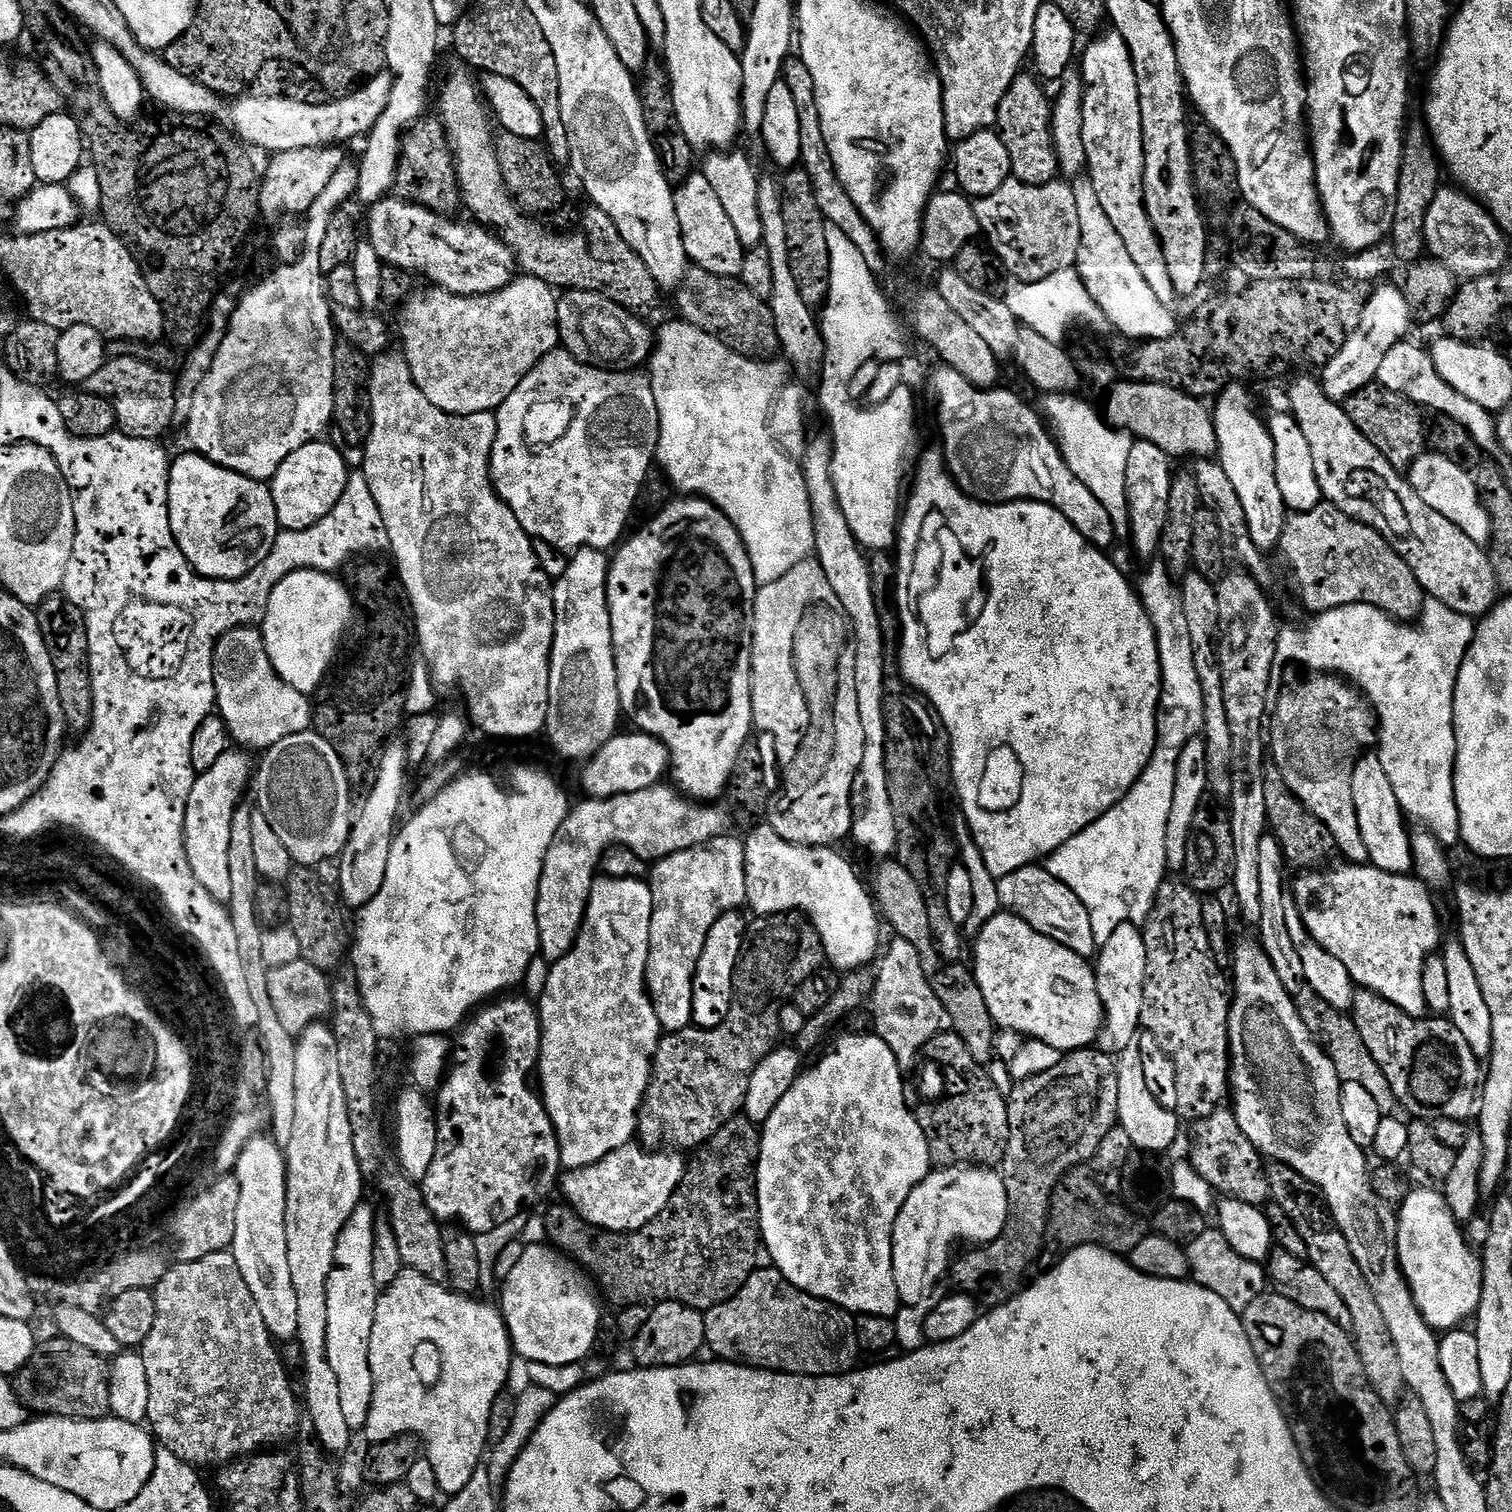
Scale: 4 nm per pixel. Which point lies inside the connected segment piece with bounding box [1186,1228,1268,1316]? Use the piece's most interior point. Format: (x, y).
(1213, 1265)

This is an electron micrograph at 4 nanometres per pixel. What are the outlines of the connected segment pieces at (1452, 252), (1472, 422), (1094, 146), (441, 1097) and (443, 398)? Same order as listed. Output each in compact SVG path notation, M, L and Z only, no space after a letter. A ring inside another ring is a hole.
M1441 187L1434 194L1424 219L1424 246L1427 255L1440 260L1461 281L1477 280L1503 272L1508 260L1509 237L1479 200L1459 187Z
M1408 343L1396 344L1390 350L1390 354L1386 354L1386 358L1382 358L1382 366L1378 366L1376 375L1380 387L1390 390L1394 394L1402 394L1407 400L1413 400L1415 404L1420 405L1421 409L1427 410L1429 413L1431 413L1430 411L1440 412L1436 414L1443 414L1447 419L1466 426L1466 430L1474 438L1474 442L1478 442L1478 446L1482 450L1495 449L1497 447L1496 422L1493 413L1478 406L1478 402L1470 402L1470 398L1458 394L1438 374L1438 370L1432 364L1431 355L1425 349L1423 352L1422 349L1415 348L1414 345Z
M1108 30L1093 40L1096 41L1085 50L1084 61L1078 65L1085 87L1082 146L1086 150L1086 176L1094 186L1094 194L1098 194L1098 202L1102 202L1102 210L1106 210L1106 218L1118 230L1134 266L1138 266L1138 274L1146 278L1146 286L1154 290L1158 302L1168 306L1177 294L1174 282L1170 282L1170 270L1166 270L1160 239L1144 205L1144 139L1138 78L1120 32Z
M508 994L503 998L493 999L483 1006L475 1009L468 1019L460 1025L454 1036L454 1043L450 1048L451 1067L447 1069L443 1077L443 1083L434 1096L436 1110L436 1125L438 1126L438 1150L434 1150L434 1162L430 1162L430 1170L422 1181L426 1206L436 1215L441 1222L457 1220L461 1229L473 1234L489 1232L494 1226L502 1226L510 1218L521 1215L527 1204L536 1204L548 1191L557 1187L562 1175L560 1163L560 1147L556 1137L556 1127L550 1122L548 1111L544 1108L544 1101L540 1099L537 1089L528 1085L528 1075L533 1075L534 1069L540 1062L540 1013L537 1005L523 994Z
M523 274L517 275L505 288L492 292L488 296L455 296L444 291L443 288L435 286L428 286L425 289L425 292L413 291L399 309L399 311L401 310L400 340L404 343L402 355L408 361L410 374L414 378L418 390L422 390L422 394L426 394L426 398L430 398L430 402L434 402L434 406L438 406L438 410L449 412L452 416L479 416L495 413L496 409L502 406L502 402L506 402L506 398L510 398L510 394L514 394L514 390L522 382L522 378L526 378L526 374L530 374L530 370L534 370L536 363L546 354L557 351L560 344L560 327L556 313L558 296L550 285L538 278Z

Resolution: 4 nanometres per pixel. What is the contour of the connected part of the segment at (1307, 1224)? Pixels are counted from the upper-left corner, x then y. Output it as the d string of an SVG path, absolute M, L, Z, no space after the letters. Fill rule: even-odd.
M1272 1162L1267 1165L1266 1171L1271 1203L1282 1206L1286 1218L1294 1222L1294 1230L1302 1234L1302 1242L1306 1242L1308 1251L1307 1263L1314 1265L1318 1274L1322 1274L1322 1278L1326 1278L1326 1282L1330 1282L1330 1286L1338 1290L1342 1302L1346 1302L1346 1310L1350 1310L1347 1321L1350 1335L1356 1343L1358 1358L1362 1358L1362 1370L1366 1370L1366 1378L1374 1394L1378 1394L1378 1398L1382 1398L1386 1405L1399 1404L1406 1394L1406 1385L1402 1362L1398 1359L1398 1349L1394 1346L1390 1326L1382 1315L1382 1309L1378 1307L1374 1290L1370 1290L1370 1282L1366 1282L1366 1274L1362 1274L1362 1266L1354 1262L1354 1254L1350 1254L1350 1242L1346 1242L1346 1234L1342 1234L1342 1230L1334 1222L1324 1195L1290 1166Z

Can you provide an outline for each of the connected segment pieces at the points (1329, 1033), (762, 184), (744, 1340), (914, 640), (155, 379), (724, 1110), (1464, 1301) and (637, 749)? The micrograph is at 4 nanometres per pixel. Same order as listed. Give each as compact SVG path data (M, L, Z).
M1307 986L1300 988L1294 994L1294 999L1302 1022L1306 1022L1306 1030L1310 1030L1310 1034L1324 1049L1341 1081L1344 1084L1362 1086L1374 1098L1381 1117L1393 1115L1398 1108L1394 1092L1390 1090L1382 1068L1378 1066L1378 1062L1374 1062L1374 1054L1366 1050L1366 1042L1362 1042L1362 1034L1358 1034L1358 1026L1352 1021L1351 1015L1348 1012L1339 1012L1337 1008L1330 1006L1330 1002L1318 998L1318 994L1314 994L1314 990Z
M761 175L758 186L758 218L762 218L762 247L770 256L770 274L772 285L766 303L774 318L776 336L780 339L780 348L785 352L787 363L797 373L808 376L812 367L824 359L824 339L820 334L818 316L813 309L802 302L802 293L798 291L798 282L794 282L794 273L790 270L790 250L786 246L786 221L782 218L782 188L770 177Z
M775 1266L767 1267L757 1267L756 1271L750 1274L750 1278L746 1278L744 1285L729 1300L704 1312L704 1325L706 1326L704 1342L707 1351L712 1351L716 1358L724 1362L739 1362L745 1366L766 1368L770 1372L785 1372L791 1376L845 1376L848 1372L853 1371L858 1364L856 1359L861 1359L862 1356L858 1334L856 1333L856 1316L851 1312L845 1312L843 1308L839 1308L836 1304L831 1304L825 1300L819 1300L817 1296L806 1294L801 1288L791 1284Z
M939 451L928 452L921 458L920 465L916 468L916 481L913 484L911 481L910 491L907 493L906 503L902 508L898 528L901 533L916 532L916 545L912 548L912 573L908 576L908 593L905 594L904 601L901 599L898 604L898 624L902 629L902 635L899 637L899 640L901 639L900 668L904 671L905 678L917 688L915 691L934 709L935 715L950 741L950 768L952 764L952 780L956 783L957 794L960 795L960 808L964 811L962 820L972 832L974 842L982 854L982 862L986 862L986 870L990 870L990 874L997 878L1009 876L1023 868L1033 867L1037 862L1051 856L1054 850L1058 850L1063 844L1070 842L1070 838L1074 838L1082 830L1086 830L1086 826L1090 826L1098 817L1112 809L1134 786L1134 782L1138 782L1142 770L1146 770L1146 766L1156 749L1156 711L1160 705L1160 659L1158 658L1158 642L1154 634L1154 626L1146 614L1144 604L1140 601L1133 581L1131 584L1104 557L1107 555L1101 549L1086 538L1082 538L1056 508L1043 504L1041 500L1012 500L1008 504L984 504L980 500L972 499L971 496L965 496L949 476L944 457Z
M134 358L105 359L103 366L82 386L83 391L98 394L112 403L119 431L133 438L159 441L160 435L174 424L178 380L155 363L138 362Z
M782 912L779 916L762 916L753 919L753 921L753 924L751 921L747 925L744 941L740 947L740 957L736 963L736 973L732 979L732 1005L728 1011L727 1018L716 1027L700 1029L695 1026L689 1026L681 1032L667 1033L661 1037L659 1046L656 1047L650 1082L647 1084L647 1092L644 1095L643 1102L640 1104L640 1110L637 1116L637 1137L643 1147L650 1150L656 1150L663 1146L683 1151L688 1149L689 1151L695 1150L706 1143L726 1122L741 1113L753 1070L757 1068L758 1062L762 1062L762 1058L766 1058L766 1054L770 1054L772 1049L777 1047L778 1041L781 1039L780 1011L782 1010L782 1006L789 1003L795 997L796 988L802 986L802 982L806 982L806 978L810 973L819 972L825 963L826 957L824 955L824 948L820 944L820 936L814 930L814 926L807 916L799 912Z
M1404 1206L1399 1209L1396 1218L1396 1257L1400 1263L1400 1269L1404 1275L1404 1280L1408 1284L1408 1289L1412 1291L1412 1297L1414 1302L1418 1306L1418 1310L1422 1314L1422 1318L1428 1323L1429 1327L1433 1330L1456 1330L1461 1327L1460 1324L1463 1320L1471 1321L1476 1315L1476 1307L1478 1302L1482 1298L1482 1270L1484 1269L1481 1257L1471 1248L1470 1245L1464 1241L1464 1236L1460 1233L1460 1228L1462 1228L1461 1221L1454 1218L1454 1214L1447 1206L1439 1206L1440 1208L1408 1208L1409 1206Z
M632 730L629 736L617 734L602 750L583 765L580 784L589 797L601 800L618 794L634 794L634 790L646 790L661 783L669 771L668 751L660 740L645 732Z

